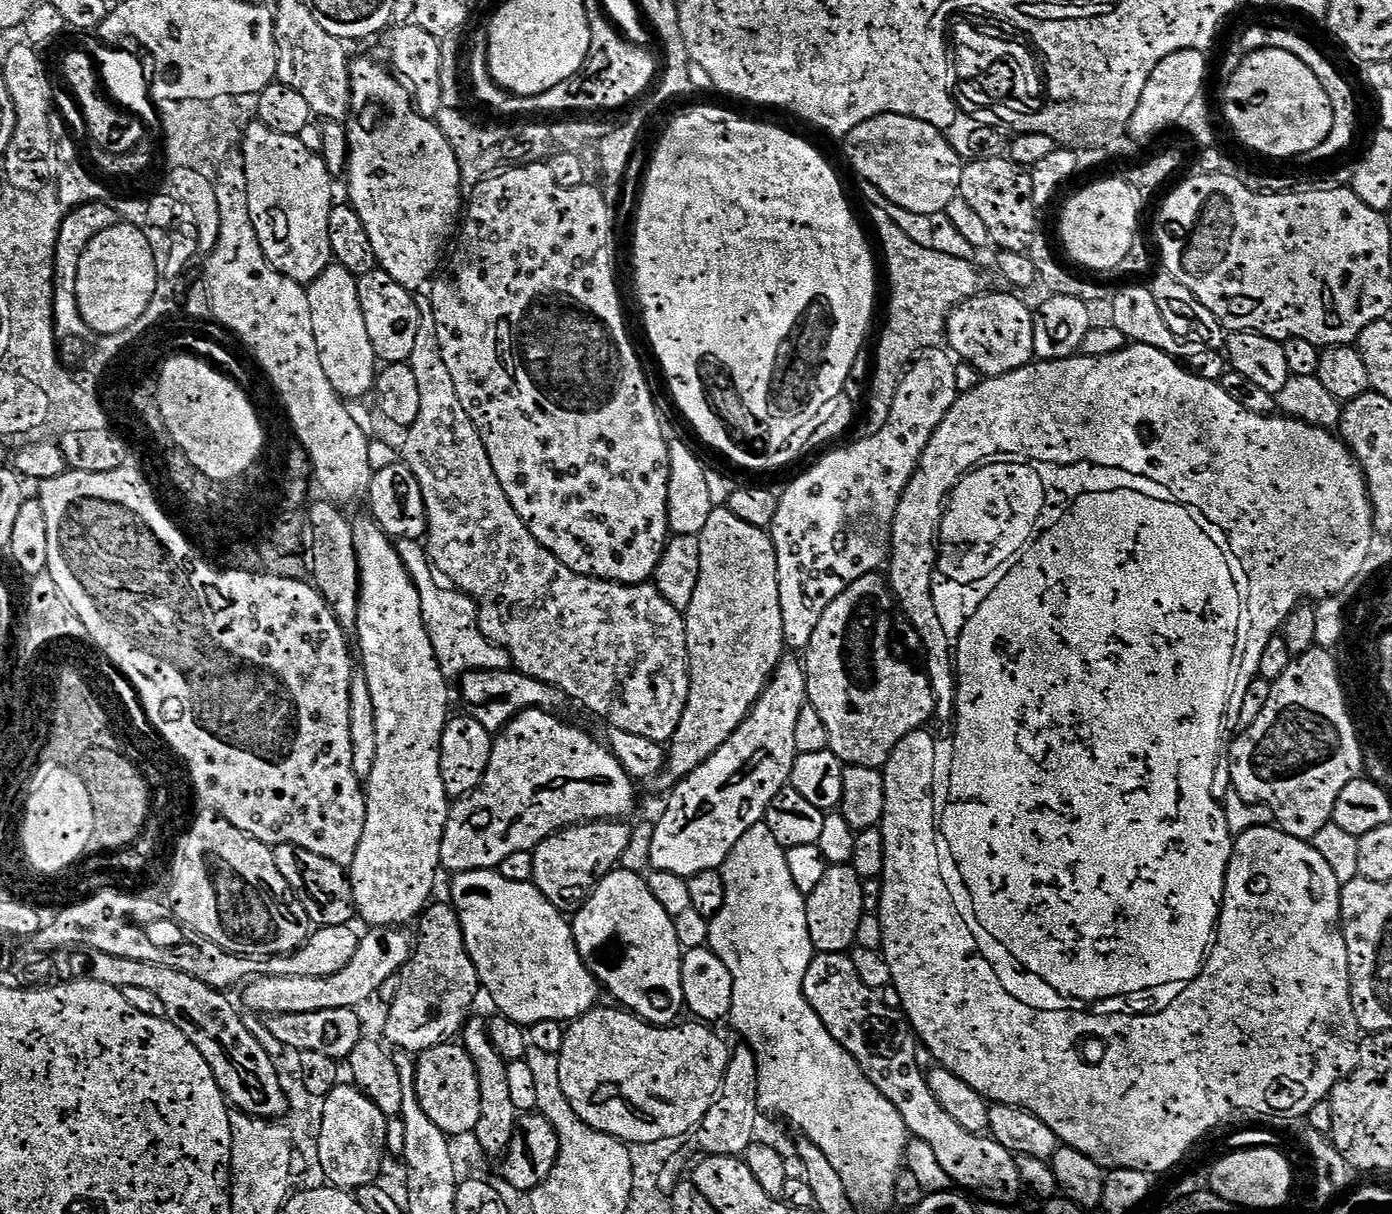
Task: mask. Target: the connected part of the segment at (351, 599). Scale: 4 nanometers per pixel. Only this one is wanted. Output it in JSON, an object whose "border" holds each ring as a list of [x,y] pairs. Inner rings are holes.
{"border":[[[321,500],[316,503],[310,512],[312,577],[315,587],[326,598],[332,612],[346,630],[353,629],[357,620],[359,608],[359,552],[356,551],[353,540],[353,523],[341,513],[335,503]]]}

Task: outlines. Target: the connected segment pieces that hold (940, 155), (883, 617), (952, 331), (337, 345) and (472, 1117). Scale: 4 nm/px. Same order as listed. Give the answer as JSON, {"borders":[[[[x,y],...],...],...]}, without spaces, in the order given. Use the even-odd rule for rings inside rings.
{"borders":[[[[885,112],[883,116],[875,116],[862,122],[862,126],[858,126],[848,135],[846,144],[848,160],[856,167],[857,174],[862,179],[869,180],[885,196],[883,199],[887,203],[914,210],[914,214],[933,216],[943,212],[946,206],[950,206],[950,202],[959,193],[965,161],[960,160],[959,154],[956,153],[959,151],[941,129],[930,126],[918,118]]],[[[879,571],[871,572],[866,574],[862,578],[858,578],[858,582],[854,582],[846,590],[842,590],[842,594],[838,594],[838,598],[834,598],[834,602],[830,602],[830,606],[826,606],[826,610],[822,614],[822,618],[818,622],[818,630],[814,630],[814,634],[807,637],[806,649],[808,648],[808,653],[802,656],[802,665],[804,667],[804,672],[808,680],[808,696],[807,703],[812,705],[815,710],[818,710],[818,715],[822,718],[822,722],[825,723],[826,730],[829,734],[828,747],[837,758],[843,762],[846,766],[866,766],[867,768],[879,768],[883,769],[885,765],[889,763],[892,759],[892,751],[896,747],[898,749],[912,736],[911,732],[916,732],[932,715],[935,714],[936,708],[938,709],[938,701],[935,694],[928,694],[924,692],[926,686],[932,686],[928,680],[927,671],[915,668],[908,660],[903,660],[902,657],[896,656],[896,652],[891,648],[892,632],[888,627],[892,624],[892,604],[894,608],[894,593],[890,587],[889,581],[884,580],[880,577],[881,573]],[[870,598],[870,606],[856,606],[858,600],[864,602]]],[[[989,290],[962,302],[948,316],[947,347],[961,361],[964,359],[970,367],[977,368],[984,378],[1010,374],[1033,363],[1032,355],[1038,352],[1036,320],[1031,310],[1018,297],[1011,296],[1016,295],[1011,291],[996,291]]],[[[333,263],[306,288],[314,318],[314,336],[320,347],[322,370],[326,370],[330,386],[334,386],[337,394],[348,402],[360,400],[363,396],[371,397],[378,375],[376,351],[370,342],[370,334],[366,334],[366,318],[362,318],[356,281],[357,277],[351,276],[343,266]]],[[[463,1043],[434,1046],[419,1053],[415,1063],[418,1100],[430,1121],[452,1138],[475,1133],[480,1117],[480,1087],[476,1067]]]]}

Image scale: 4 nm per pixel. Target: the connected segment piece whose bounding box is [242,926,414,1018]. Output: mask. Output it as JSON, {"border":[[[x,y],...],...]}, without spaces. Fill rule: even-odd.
{"border":[[[400,926],[391,928],[369,927],[368,933],[360,936],[360,948],[354,954],[345,968],[338,970],[338,974],[330,974],[322,978],[302,978],[301,976],[257,976],[243,985],[244,1004],[252,1012],[261,1012],[264,1018],[281,1016],[282,1014],[310,1014],[314,1010],[342,1010],[343,1008],[359,1009],[392,975],[403,969],[412,959],[414,951],[414,936]]]}

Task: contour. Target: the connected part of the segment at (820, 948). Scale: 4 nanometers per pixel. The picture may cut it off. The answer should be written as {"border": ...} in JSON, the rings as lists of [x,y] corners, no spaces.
{"border":[[[834,864],[828,867],[826,874],[822,874],[822,882],[818,882],[818,886],[814,886],[814,890],[807,893],[810,938],[812,939],[813,949],[817,953],[847,953],[849,951],[848,947],[853,947],[856,944],[859,923],[862,922],[862,918],[866,913],[866,907],[864,907],[864,887],[866,887],[865,881],[852,869],[851,864]]]}

